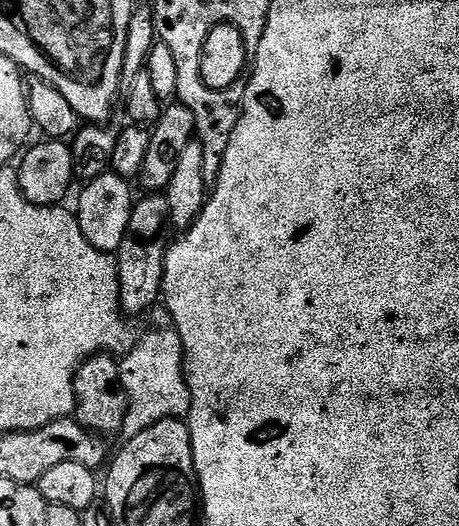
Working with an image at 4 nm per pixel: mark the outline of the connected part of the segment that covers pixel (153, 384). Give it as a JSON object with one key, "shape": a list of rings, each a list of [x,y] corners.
{"shape":[[[167,327],[153,330],[134,343],[120,361],[120,382],[127,396],[127,412],[124,414],[120,435],[124,441],[134,439],[139,432],[163,421],[182,419],[190,410],[190,389],[184,374],[184,350],[177,331]]]}

